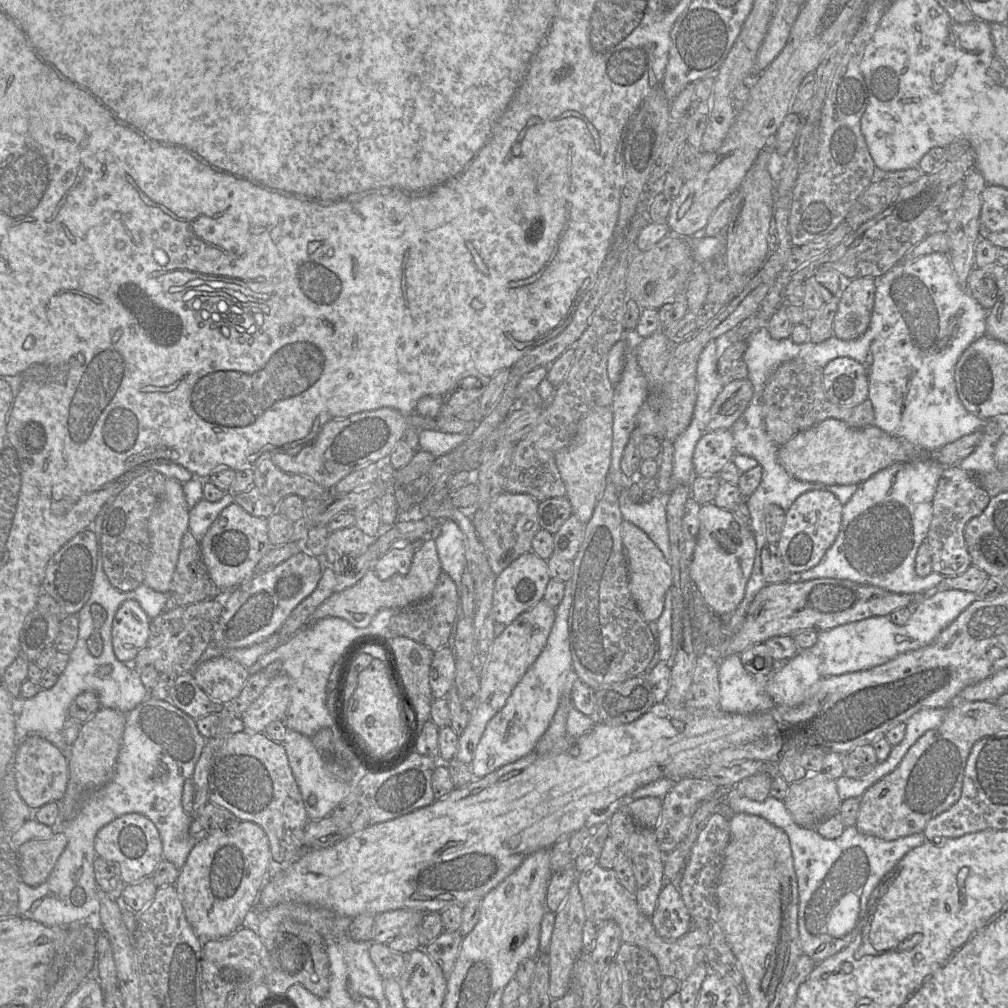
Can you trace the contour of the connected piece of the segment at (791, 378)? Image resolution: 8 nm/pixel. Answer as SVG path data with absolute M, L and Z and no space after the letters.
M795 359L782 363L769 376L762 394L762 413L767 435L778 446L828 418L841 420L852 428L874 425L874 409L869 398L855 406L841 406L827 398L822 370L804 360Z

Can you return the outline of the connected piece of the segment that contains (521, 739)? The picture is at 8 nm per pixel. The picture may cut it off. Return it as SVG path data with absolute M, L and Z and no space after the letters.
M570 579L565 582L563 599L555 608L555 621L544 649L515 686L504 707L488 722L483 732L470 763L474 778L483 778L535 751L537 742L548 729L564 695L570 673L573 672L568 625L571 603Z

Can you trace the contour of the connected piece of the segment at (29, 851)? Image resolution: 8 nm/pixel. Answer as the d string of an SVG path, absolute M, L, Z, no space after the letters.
M57 829L49 838L32 839L17 850L20 880L31 887L46 881L67 845L67 837Z

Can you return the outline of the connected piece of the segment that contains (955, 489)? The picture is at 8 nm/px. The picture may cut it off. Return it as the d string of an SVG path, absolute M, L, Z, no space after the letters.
M958 465L944 468L933 498L932 520L926 537L933 572L943 577L958 576L972 564L964 539L964 529L972 518L984 511L990 499L989 493L978 483L976 474L967 472Z

